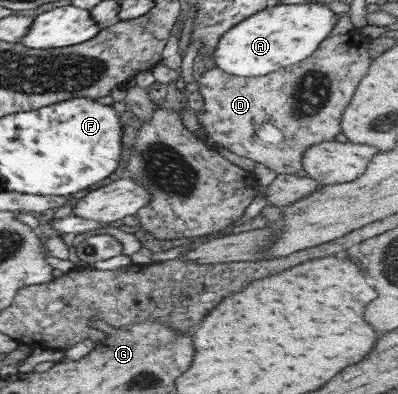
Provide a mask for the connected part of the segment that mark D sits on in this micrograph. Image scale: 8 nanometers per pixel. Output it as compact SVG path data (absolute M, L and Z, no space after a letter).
M352 29L345 34L327 37L319 44L317 50L315 50L313 54L310 54L309 57L304 58L302 62L261 77L235 77L234 75L223 73L217 67L213 70L203 72L196 81L196 84L199 86L198 93L203 100L203 108L201 108L201 111L196 111L197 120L201 123L201 128L205 130L208 137L211 138L218 147L227 148L227 150L230 150L233 154L237 154L237 156L244 156L245 158L249 158L249 160L259 162L263 164L265 168L276 172L276 174L294 174L295 172L299 172L299 170L302 169L302 154L307 147L323 141L333 141L333 136L341 132L339 118L341 118L345 106L349 104L357 82L363 78L363 74L367 72L367 66L369 66L369 62L371 62L371 58L369 58L369 53L367 52L368 41L369 38L360 34L356 29Z

